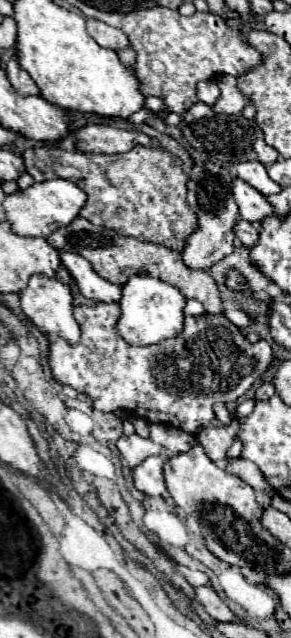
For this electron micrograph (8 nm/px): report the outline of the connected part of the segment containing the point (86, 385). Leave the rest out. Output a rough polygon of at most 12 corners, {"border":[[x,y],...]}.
{"border":[[116,303],[74,307],[54,379],[98,411],[196,433],[272,363],[224,315],[146,347]]}

